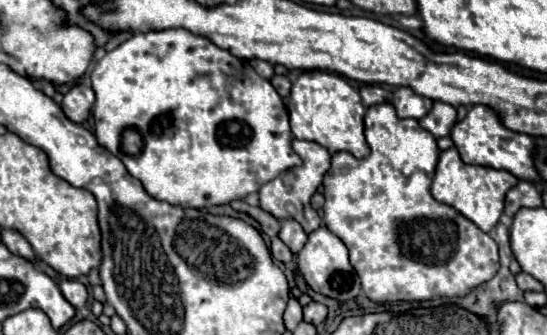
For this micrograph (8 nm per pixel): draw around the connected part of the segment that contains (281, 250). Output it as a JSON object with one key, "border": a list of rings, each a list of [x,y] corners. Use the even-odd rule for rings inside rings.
{"border":[[[278,237],[272,239],[272,243],[270,243],[270,251],[272,251],[272,257],[278,259],[278,261],[282,261],[282,263],[290,263],[290,261],[294,259],[292,251],[288,251],[288,247],[286,247]]]}

